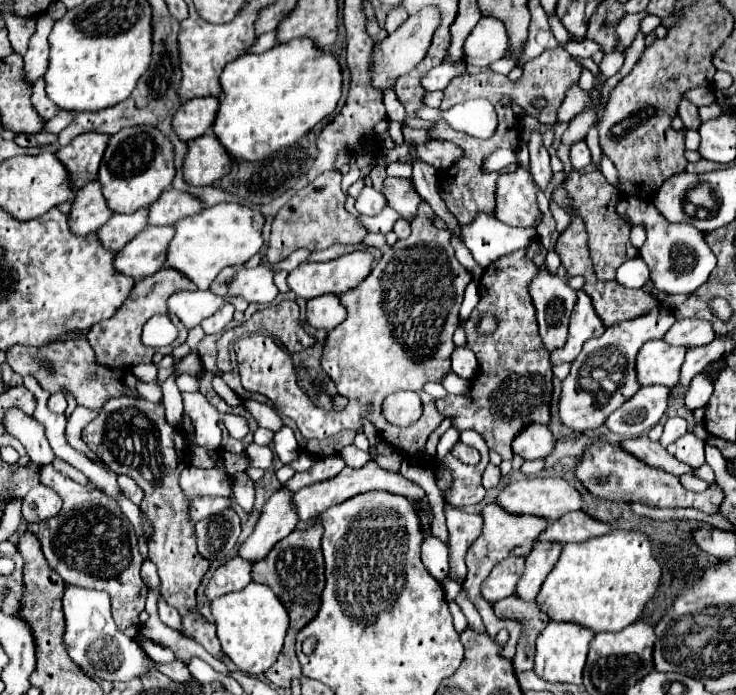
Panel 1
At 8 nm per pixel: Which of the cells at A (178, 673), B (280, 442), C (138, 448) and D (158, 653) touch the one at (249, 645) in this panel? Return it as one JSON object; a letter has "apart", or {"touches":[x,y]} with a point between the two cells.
{"A":"apart","B":"apart","C":{"touches":[217,637]},"D":"apart"}

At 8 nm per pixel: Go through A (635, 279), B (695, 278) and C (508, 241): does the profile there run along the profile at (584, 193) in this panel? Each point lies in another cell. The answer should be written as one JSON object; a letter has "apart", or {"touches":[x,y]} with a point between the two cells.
{"A":{"touches":[620,266]},"B":{"touches":[618,214]},"C":"apart"}

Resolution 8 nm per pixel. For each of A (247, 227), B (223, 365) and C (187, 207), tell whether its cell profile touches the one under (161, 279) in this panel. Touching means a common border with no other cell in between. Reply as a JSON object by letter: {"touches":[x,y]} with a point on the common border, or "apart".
{"A":{"touches":[183,275]},"B":"apart","C":"apart"}

